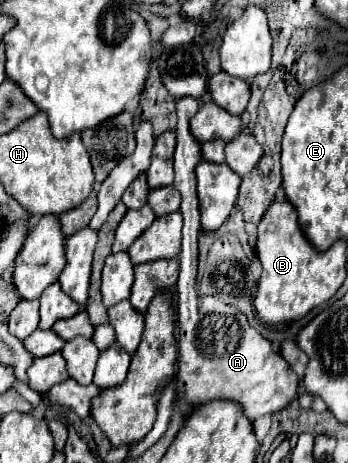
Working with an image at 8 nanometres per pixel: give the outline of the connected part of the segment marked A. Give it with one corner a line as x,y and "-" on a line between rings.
182,96
176,100
176,154
174,154
174,188
182,196
180,214
184,216
180,274
178,274
178,396
188,406
198,406
210,400
234,400
242,404
244,414
256,420
286,408
298,398
300,380
288,362
274,352
272,344
260,336
246,320
246,316
214,296
200,296
196,292
196,258
200,212
196,202
196,184
192,170
200,162
200,144
190,136
188,122
200,108
200,100

